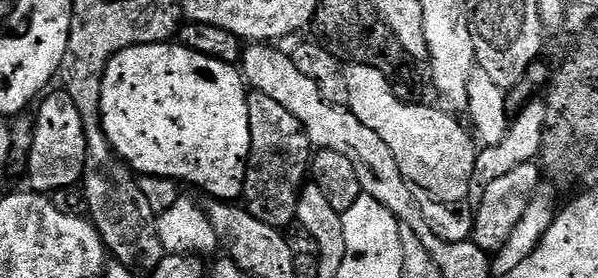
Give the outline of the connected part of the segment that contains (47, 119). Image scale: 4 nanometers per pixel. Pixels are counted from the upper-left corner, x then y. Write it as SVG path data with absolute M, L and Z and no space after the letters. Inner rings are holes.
M52 93L40 102L37 126L33 129L33 146L29 149L28 188L42 195L54 195L60 189L71 188L76 181L78 184L82 180L85 171L83 119L79 119L79 111L66 93Z

